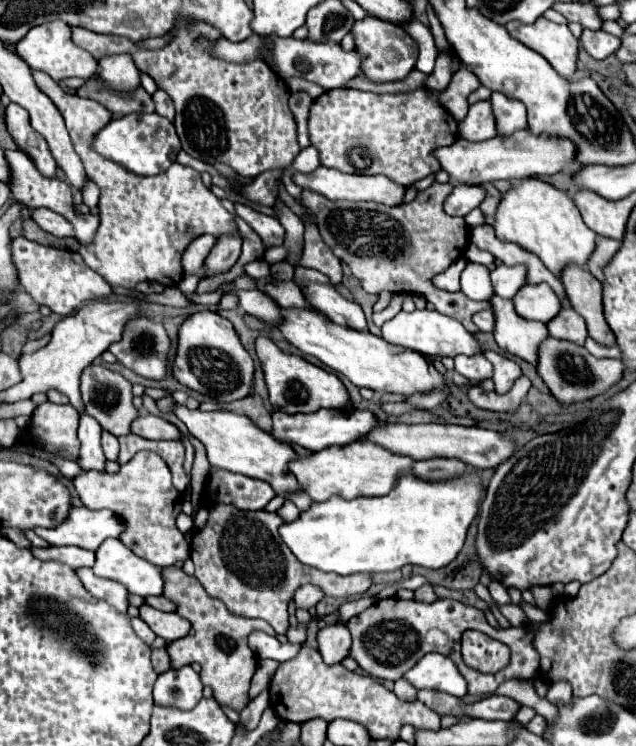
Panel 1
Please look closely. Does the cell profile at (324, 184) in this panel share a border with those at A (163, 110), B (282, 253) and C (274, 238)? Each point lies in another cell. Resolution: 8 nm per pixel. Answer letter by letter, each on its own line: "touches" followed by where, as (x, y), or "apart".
A: apart
B: apart
C: apart

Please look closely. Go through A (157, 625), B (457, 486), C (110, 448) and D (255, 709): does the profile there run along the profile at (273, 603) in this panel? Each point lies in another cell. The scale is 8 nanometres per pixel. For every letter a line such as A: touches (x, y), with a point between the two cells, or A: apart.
A: apart
B: touches (311, 565)
C: apart
D: apart

